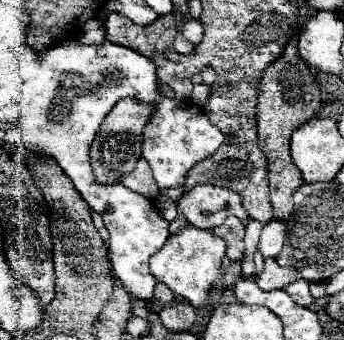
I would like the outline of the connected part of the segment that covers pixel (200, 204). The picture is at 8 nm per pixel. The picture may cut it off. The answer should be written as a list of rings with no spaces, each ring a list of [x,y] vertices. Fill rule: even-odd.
[[[195,185],[177,201],[177,211],[199,229],[213,229],[229,215],[239,217],[243,223],[249,217],[235,191],[215,185]]]

